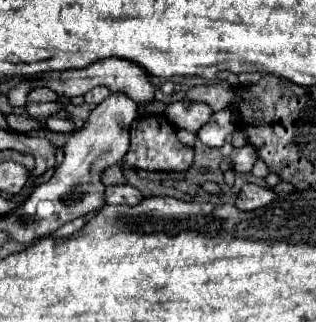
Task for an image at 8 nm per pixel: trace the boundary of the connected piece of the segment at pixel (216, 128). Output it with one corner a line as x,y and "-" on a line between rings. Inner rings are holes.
221,110
221,112
213,112
211,120
197,132
197,138
205,146
221,148
225,142
225,136
235,130
237,130
237,126
235,126
233,110

